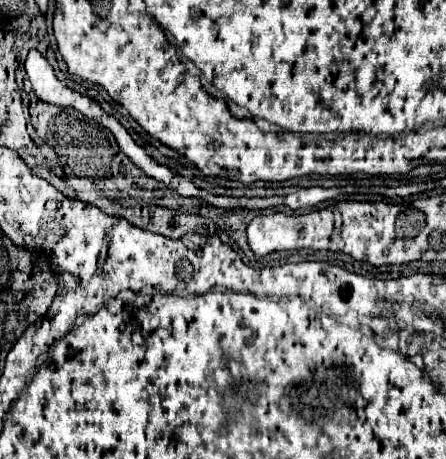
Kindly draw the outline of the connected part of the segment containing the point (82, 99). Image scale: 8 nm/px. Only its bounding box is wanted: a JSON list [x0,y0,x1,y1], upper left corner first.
[26,49,92,113]

